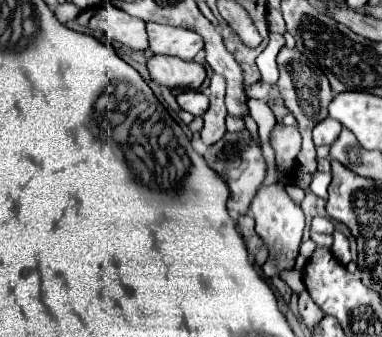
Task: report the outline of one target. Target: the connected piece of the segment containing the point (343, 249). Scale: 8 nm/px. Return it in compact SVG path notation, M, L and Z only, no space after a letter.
M335 231L333 233L333 247L331 247L331 251L333 251L333 255L343 263L343 265L347 265L351 261L351 251L349 240L343 233L339 233L339 231Z

